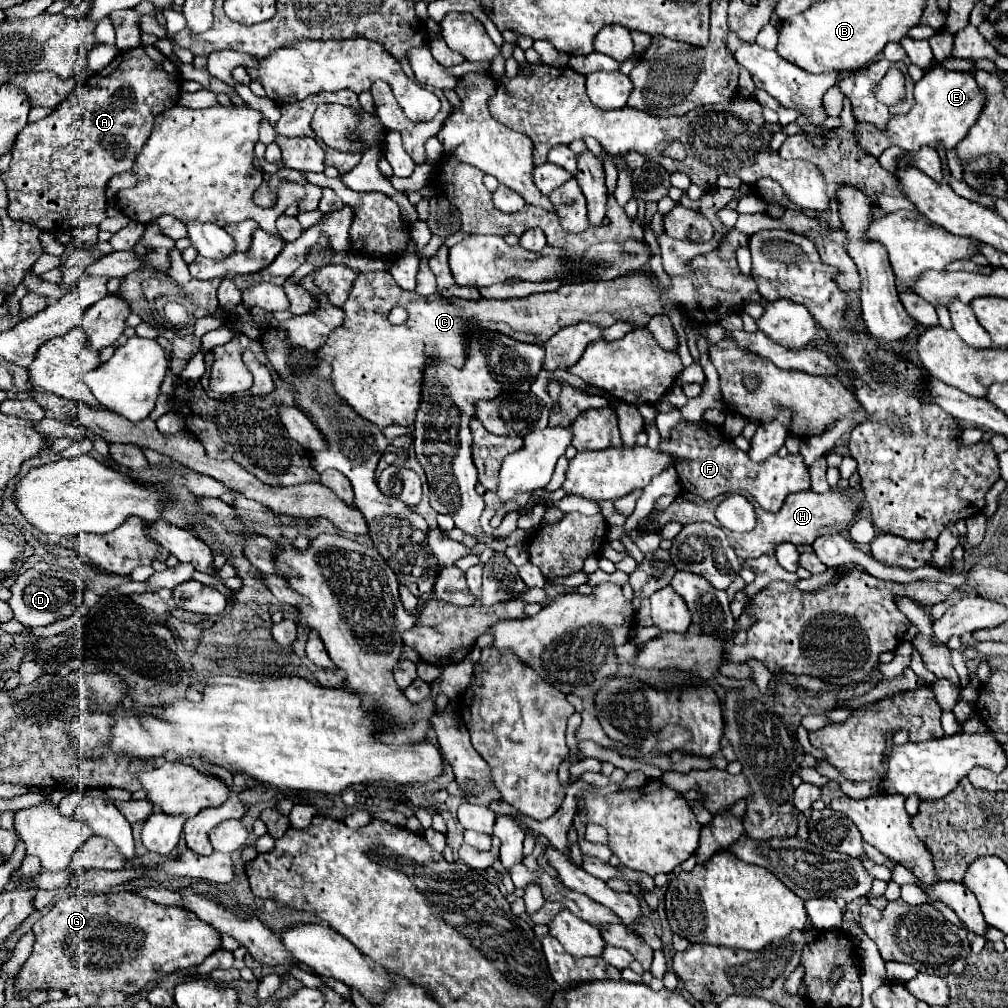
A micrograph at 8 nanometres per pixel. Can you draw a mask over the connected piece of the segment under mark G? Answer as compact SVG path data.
M110 891L100 895L72 895L58 899L52 909L36 921L34 951L16 975L16 989L22 997L30 989L62 989L66 995L76 991L98 993L102 989L116 989L134 995L150 981L166 973L190 969L200 965L208 955L222 947L220 933L212 925L200 921L194 913L182 907L158 905L146 897L130 891Z

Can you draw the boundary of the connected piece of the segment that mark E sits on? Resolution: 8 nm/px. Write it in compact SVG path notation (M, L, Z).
M942 65L930 67L924 77L914 85L914 105L906 115L894 115L886 129L878 129L874 123L860 123L856 121L856 143L868 155L880 157L884 149L898 145L908 153L916 153L920 147L928 145L932 149L944 147L946 151L954 149L958 141L962 141L968 129L976 123L980 109L984 105L986 95L978 89L972 73L952 71Z

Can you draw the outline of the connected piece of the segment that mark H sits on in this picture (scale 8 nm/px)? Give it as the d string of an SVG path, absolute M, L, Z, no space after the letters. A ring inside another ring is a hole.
M814 491L792 493L792 495L786 497L786 501L784 501L784 505L778 513L764 511L762 507L758 507L756 501L752 505L756 507L756 527L752 531L744 533L744 535L726 531L730 545L734 547L736 555L744 561L746 559L758 559L760 555L772 555L774 549L780 543L786 543L786 541L800 545L800 543L814 543L822 535L842 533L844 529L850 527L850 523L854 521L854 517L860 511L860 505L856 501L852 501L848 495L836 493L836 491L822 493L822 495L818 495Z

